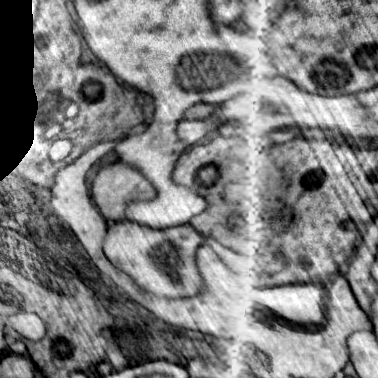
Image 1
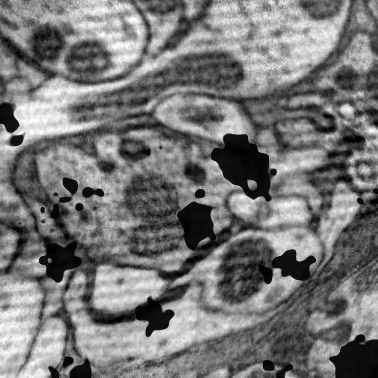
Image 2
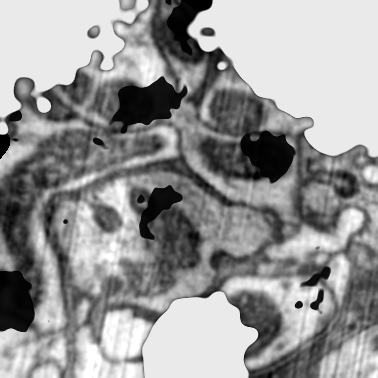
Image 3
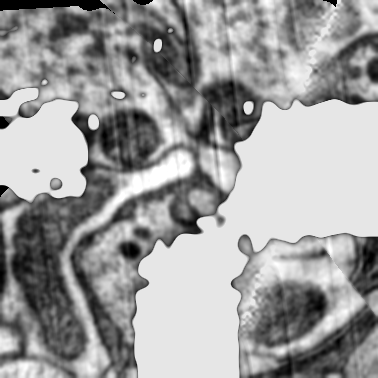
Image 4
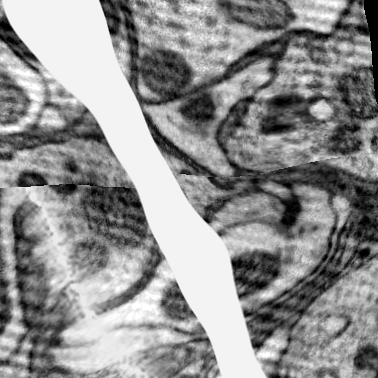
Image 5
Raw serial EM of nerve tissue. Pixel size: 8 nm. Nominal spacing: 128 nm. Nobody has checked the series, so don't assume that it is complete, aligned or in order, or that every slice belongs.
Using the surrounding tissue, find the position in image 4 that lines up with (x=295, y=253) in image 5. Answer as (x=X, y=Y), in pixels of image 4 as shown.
(x=342, y=291)

